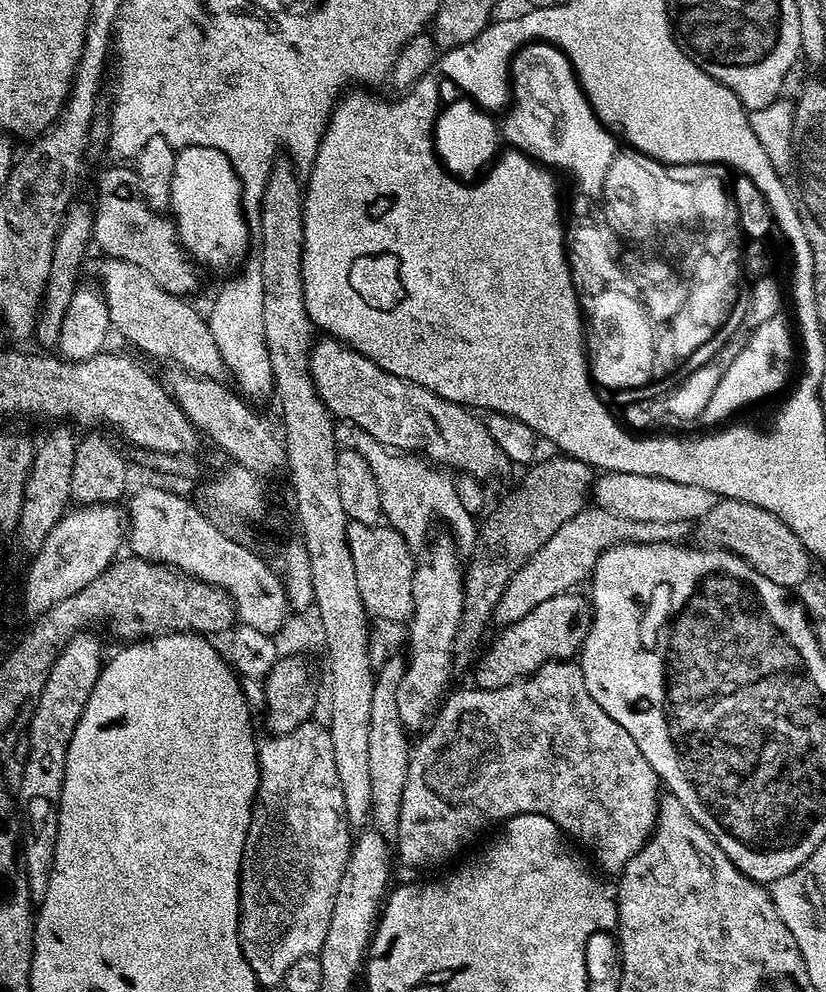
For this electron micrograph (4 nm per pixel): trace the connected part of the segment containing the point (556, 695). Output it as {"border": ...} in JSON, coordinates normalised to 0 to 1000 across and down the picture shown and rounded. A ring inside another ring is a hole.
{"border":[[[668,665],[655,671],[650,677],[645,677],[642,681],[636,681],[633,685],[626,685],[623,690],[615,690],[610,694],[579,694],[575,692],[568,692],[568,694],[562,694],[558,698],[552,698],[542,707],[539,705],[536,709],[531,711],[530,717],[527,719],[528,727],[518,734],[518,739],[510,744],[508,747],[500,749],[496,754],[498,762],[495,764],[495,774],[492,780],[490,795],[487,796],[485,804],[485,819],[484,828],[477,838],[479,847],[479,855],[477,851],[477,859],[484,862],[484,867],[494,875],[518,875],[522,871],[533,871],[536,867],[542,867],[552,858],[556,857],[561,851],[567,851],[576,842],[580,841],[585,835],[591,835],[594,831],[604,832],[611,827],[616,827],[620,823],[626,823],[627,821],[656,821],[661,825],[666,825],[671,828],[677,835],[683,838],[683,842],[691,845],[699,852],[708,851],[714,858],[722,862],[722,867],[732,875],[736,879],[742,879],[742,881],[749,880],[755,874],[763,869],[763,865],[768,865],[775,860],[775,854],[783,849],[785,844],[789,842],[792,836],[797,831],[797,811],[801,805],[801,799],[799,799],[799,786],[794,783],[794,778],[789,775],[789,766],[786,763],[777,760],[777,756],[772,756],[772,748],[768,748],[768,744],[763,744],[763,740],[758,740],[758,736],[753,732],[748,732],[748,728],[743,728],[743,724],[738,724],[738,720],[734,720],[734,716],[729,716],[729,712],[724,712],[724,708],[719,708],[719,704],[714,704],[714,696],[709,696],[709,683],[705,679],[701,668],[697,667],[684,667],[680,665]]]}

